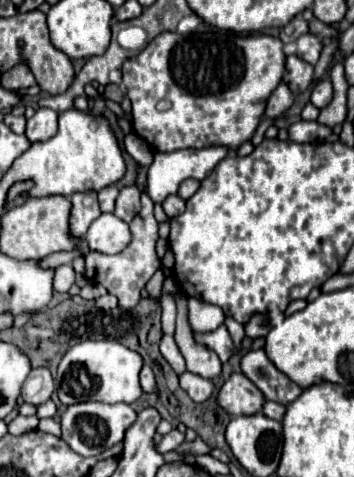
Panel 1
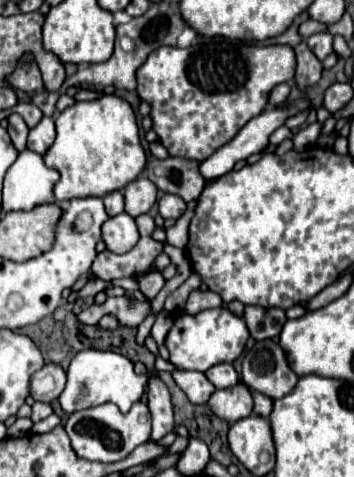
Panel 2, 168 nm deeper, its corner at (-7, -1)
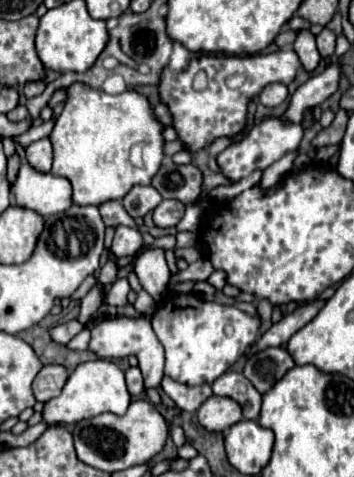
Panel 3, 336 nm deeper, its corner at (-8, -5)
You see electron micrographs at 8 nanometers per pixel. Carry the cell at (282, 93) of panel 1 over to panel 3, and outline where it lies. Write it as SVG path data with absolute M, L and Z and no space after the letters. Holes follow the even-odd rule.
M272 83L260 93L258 101L266 107L278 107L286 97L288 97L288 87L282 83Z

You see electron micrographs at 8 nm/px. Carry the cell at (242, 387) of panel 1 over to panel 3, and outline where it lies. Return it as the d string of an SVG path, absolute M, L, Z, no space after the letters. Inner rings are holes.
M212 395L200 409L198 421L208 431L224 431L242 419L242 407L230 397Z

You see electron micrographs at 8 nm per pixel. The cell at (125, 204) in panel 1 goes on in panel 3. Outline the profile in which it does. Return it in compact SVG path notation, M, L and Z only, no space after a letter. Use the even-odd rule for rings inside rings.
M136 185L136 187L132 187L128 193L126 193L126 197L122 199L122 203L124 203L124 209L128 211L128 215L130 217L144 217L146 213L150 213L152 209L156 209L156 205L162 201L162 197L160 197L160 193L152 187L152 185L146 185L146 187L142 187L142 185Z

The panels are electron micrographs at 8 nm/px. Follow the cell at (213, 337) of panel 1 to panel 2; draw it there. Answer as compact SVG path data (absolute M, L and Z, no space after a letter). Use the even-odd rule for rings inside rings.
M215 307L199 311L195 315L185 311L173 313L173 325L163 345L167 347L169 361L175 365L175 369L205 373L213 365L233 363L243 353L247 339L249 339L249 329L243 317L237 317L227 307Z

